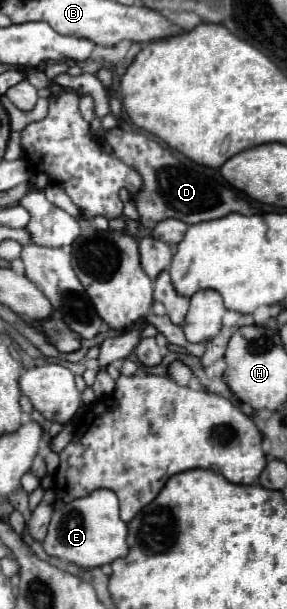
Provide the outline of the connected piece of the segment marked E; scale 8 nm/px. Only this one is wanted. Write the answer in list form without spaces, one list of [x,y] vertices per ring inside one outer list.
[[[95,490],[89,496],[57,504],[43,548],[49,556],[63,558],[81,568],[97,568],[127,556],[127,526],[119,518],[119,504],[113,490]]]

